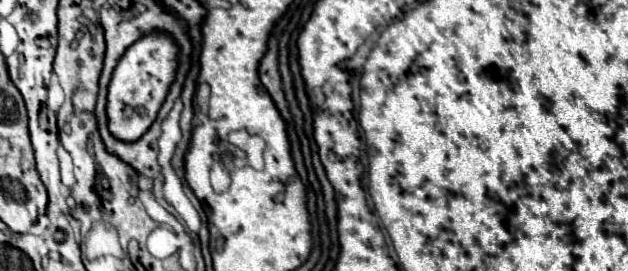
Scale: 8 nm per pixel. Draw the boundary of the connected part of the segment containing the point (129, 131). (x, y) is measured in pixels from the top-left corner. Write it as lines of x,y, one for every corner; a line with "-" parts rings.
166,31
142,35
126,49
108,87
108,123
112,123
112,135
120,135
120,139
140,139
140,135
148,131
176,79
178,53
178,43

